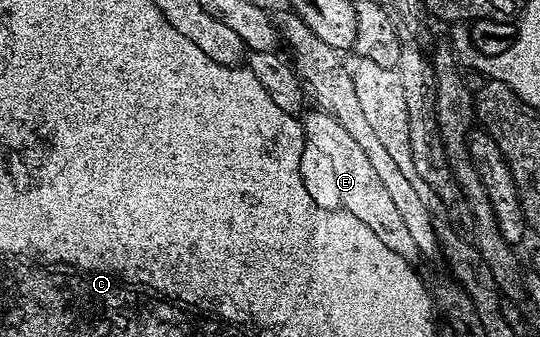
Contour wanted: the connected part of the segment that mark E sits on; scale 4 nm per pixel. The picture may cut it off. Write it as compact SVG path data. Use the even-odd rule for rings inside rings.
M318 108L308 109L302 117L303 152L299 172L310 198L322 209L333 209L353 214L369 227L389 250L407 253L407 256L419 256L421 250L415 245L417 236L405 227L397 206L389 195L389 190L381 183L365 151L360 148L347 128L333 115Z

